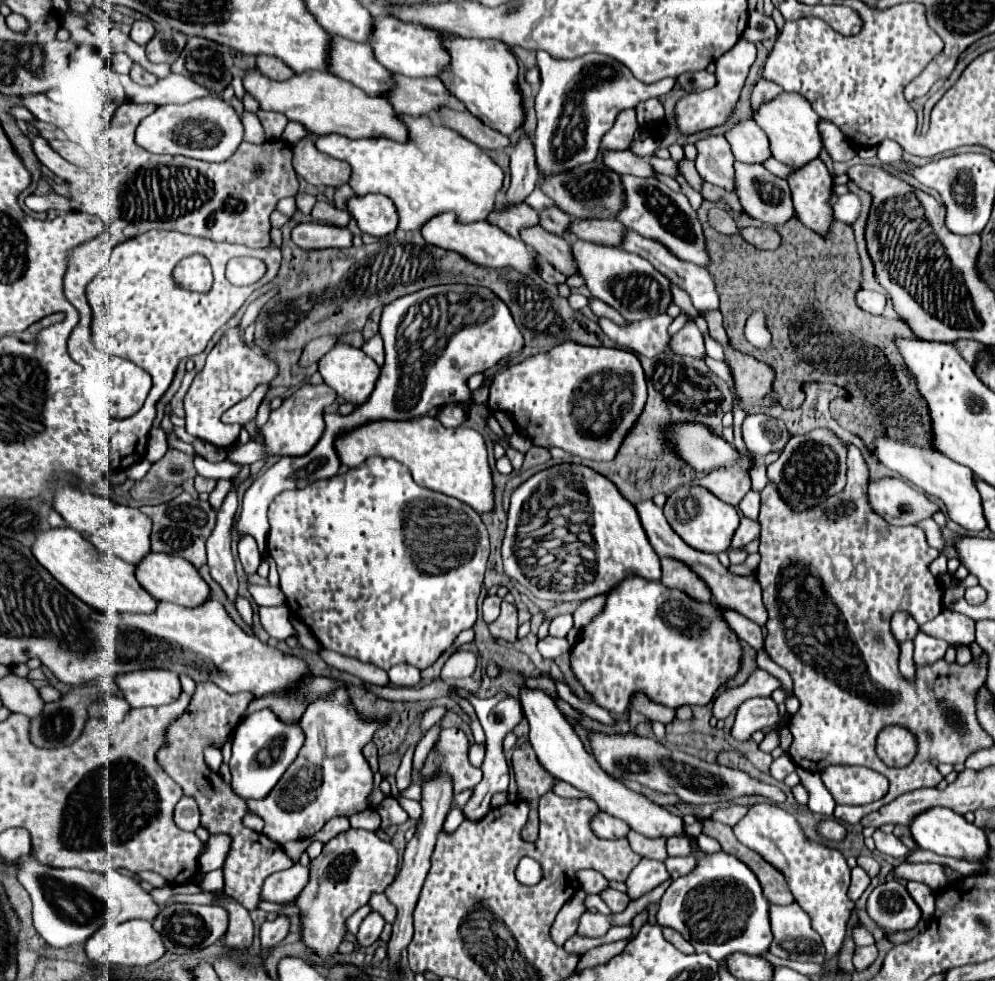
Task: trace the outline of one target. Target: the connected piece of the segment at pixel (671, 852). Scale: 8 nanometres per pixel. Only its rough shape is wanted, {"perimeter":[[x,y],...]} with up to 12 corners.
{"perimeter":[[684,836],[668,838],[668,856],[690,856]]}

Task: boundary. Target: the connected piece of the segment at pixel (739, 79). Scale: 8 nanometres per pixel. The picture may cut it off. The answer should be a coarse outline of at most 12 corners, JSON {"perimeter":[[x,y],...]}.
{"perimeter":[[740,38],[716,60],[718,84],[676,104],[684,134],[720,126],[736,104],[756,46]]}

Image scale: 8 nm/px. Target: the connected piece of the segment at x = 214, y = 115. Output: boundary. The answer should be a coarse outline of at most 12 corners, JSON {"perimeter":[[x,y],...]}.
{"perimeter":[[222,98],[158,106],[136,130],[152,154],[228,160],[244,138]]}

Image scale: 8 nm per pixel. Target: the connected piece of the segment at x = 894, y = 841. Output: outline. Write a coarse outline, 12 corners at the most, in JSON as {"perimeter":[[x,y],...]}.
{"perimeter":[[874,832],[876,850],[904,858],[908,848],[894,836]]}

